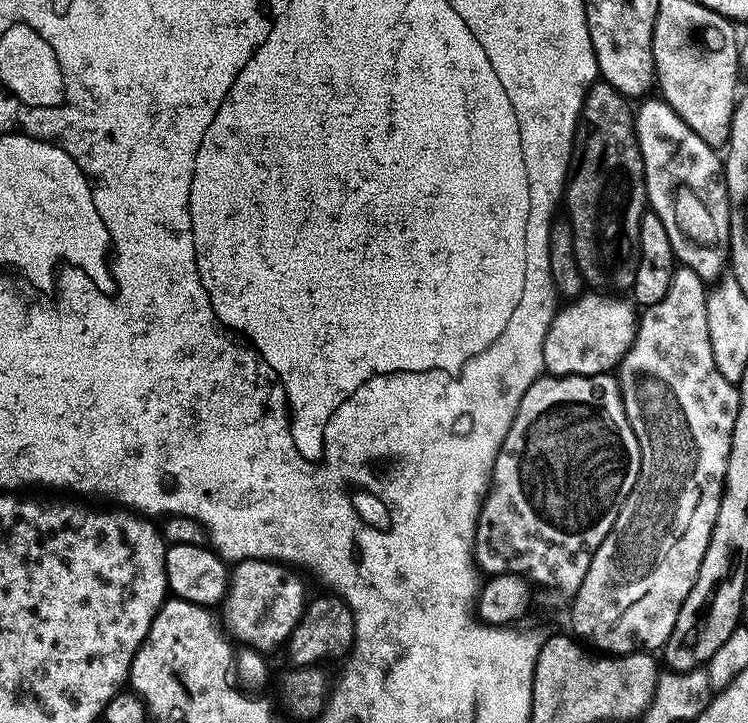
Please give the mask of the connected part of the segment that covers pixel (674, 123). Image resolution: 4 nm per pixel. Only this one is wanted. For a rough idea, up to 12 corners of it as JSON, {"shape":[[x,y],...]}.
{"shape":[[663,98],[635,109],[651,211],[712,282],[729,255],[724,166]]}

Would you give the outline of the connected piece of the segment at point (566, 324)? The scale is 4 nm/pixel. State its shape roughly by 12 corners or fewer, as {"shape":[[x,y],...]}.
{"shape":[[585,294],[546,334],[550,376],[611,373],[634,342],[637,309]]}

